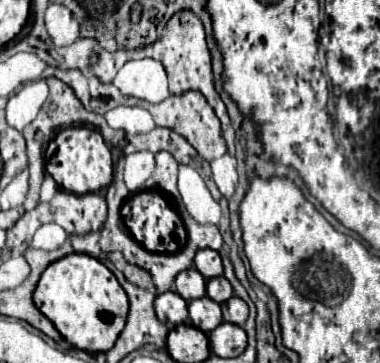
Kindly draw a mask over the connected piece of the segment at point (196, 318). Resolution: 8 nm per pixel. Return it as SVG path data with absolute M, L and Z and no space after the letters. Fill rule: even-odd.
M207 297L195 299L189 303L189 319L193 327L197 327L203 333L209 333L223 321L221 305Z

